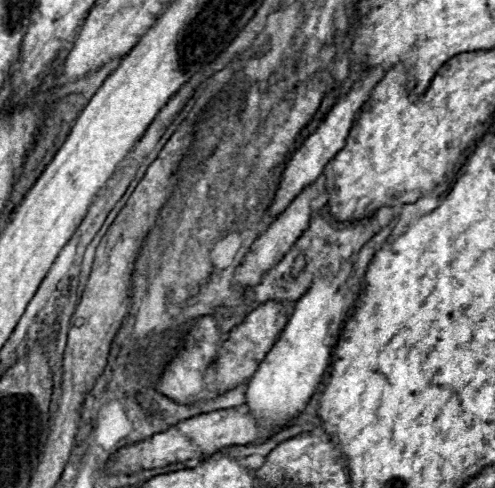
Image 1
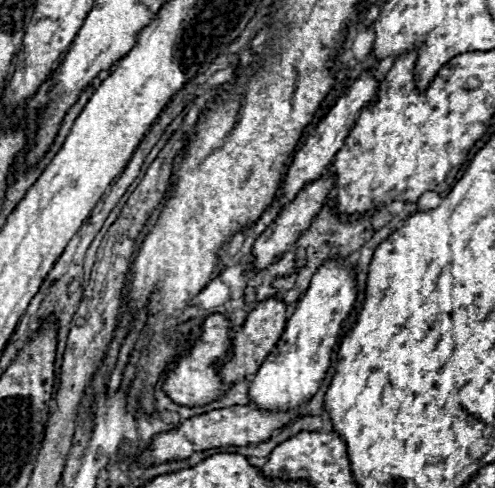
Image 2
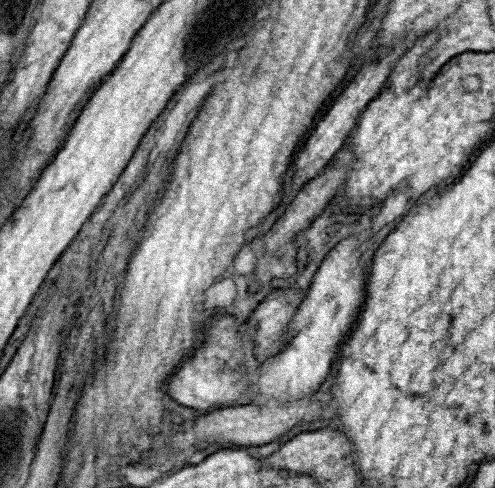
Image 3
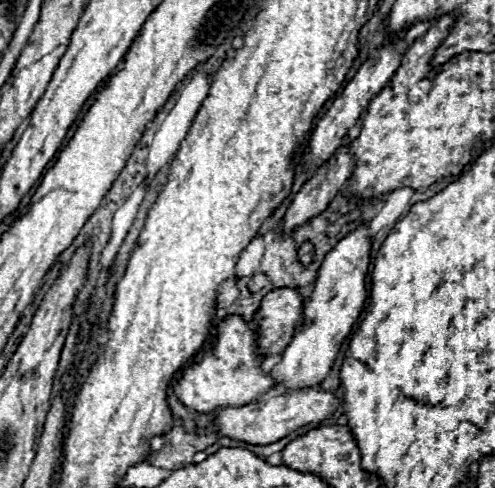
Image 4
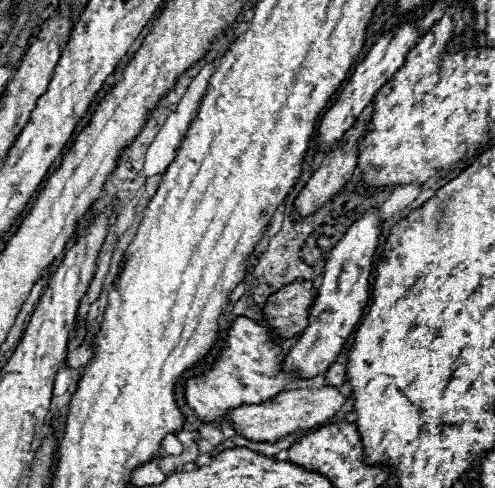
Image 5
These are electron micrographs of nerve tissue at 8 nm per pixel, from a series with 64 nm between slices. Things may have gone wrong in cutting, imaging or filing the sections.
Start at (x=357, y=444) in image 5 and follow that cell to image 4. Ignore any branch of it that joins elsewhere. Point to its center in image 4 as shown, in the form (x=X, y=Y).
(x=332, y=452)

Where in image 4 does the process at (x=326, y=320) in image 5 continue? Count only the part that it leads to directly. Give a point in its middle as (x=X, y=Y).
(x=332, y=310)

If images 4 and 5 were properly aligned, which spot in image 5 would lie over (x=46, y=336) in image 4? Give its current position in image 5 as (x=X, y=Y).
(x=46, y=336)

